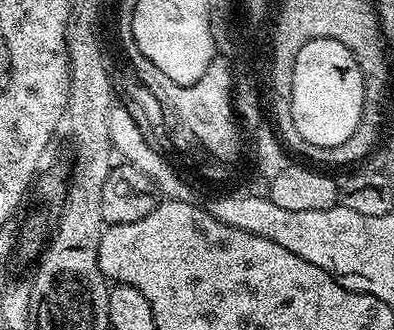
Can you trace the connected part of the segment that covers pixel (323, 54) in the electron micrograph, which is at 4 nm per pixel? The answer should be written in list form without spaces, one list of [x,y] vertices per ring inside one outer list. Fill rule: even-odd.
[[[308,41],[308,45],[296,53],[295,69],[291,75],[291,115],[304,141],[321,147],[348,141],[348,137],[356,133],[356,125],[360,125],[364,105],[364,77],[360,66],[340,41]]]

